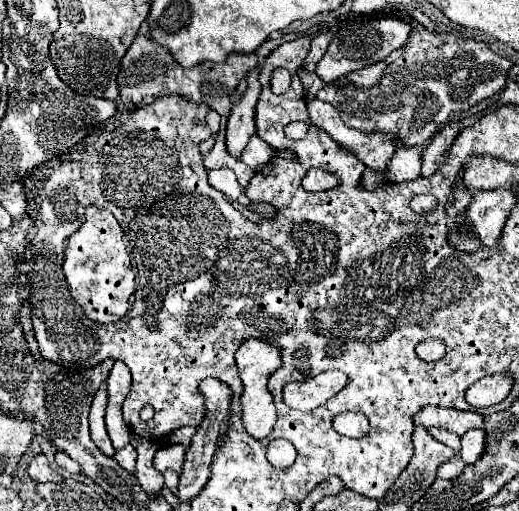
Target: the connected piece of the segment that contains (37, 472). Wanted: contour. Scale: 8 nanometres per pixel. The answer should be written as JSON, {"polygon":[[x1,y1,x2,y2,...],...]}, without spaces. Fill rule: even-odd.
{"polygon":[[39,453,39,455,29,463,27,473,29,473,29,477,31,477,33,481,37,481,37,483,47,483,47,481,51,481,51,483,61,483,61,481,63,481,63,477,49,467,49,461,47,461,47,457,45,457,43,453]]}

